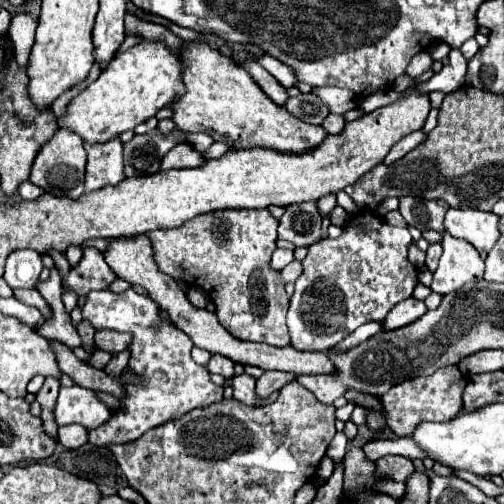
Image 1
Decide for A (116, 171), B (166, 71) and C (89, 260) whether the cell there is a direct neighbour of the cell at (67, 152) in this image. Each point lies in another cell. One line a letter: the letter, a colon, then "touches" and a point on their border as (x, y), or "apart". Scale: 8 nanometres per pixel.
A: touches (85, 166)
B: touches (72, 132)
C: apart

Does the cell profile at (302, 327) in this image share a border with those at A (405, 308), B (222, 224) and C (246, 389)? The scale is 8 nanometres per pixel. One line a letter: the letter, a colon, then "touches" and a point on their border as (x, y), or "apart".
A: touches (394, 307)
B: touches (286, 321)
C: apart

